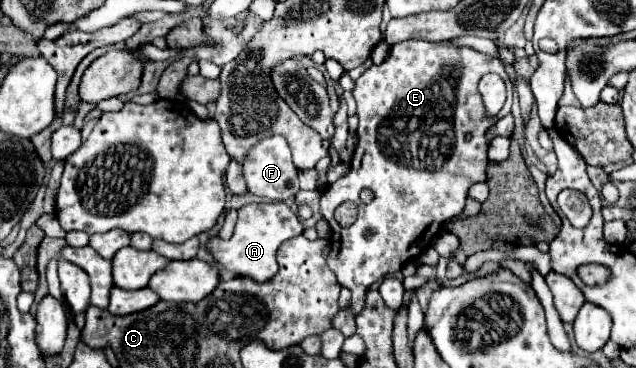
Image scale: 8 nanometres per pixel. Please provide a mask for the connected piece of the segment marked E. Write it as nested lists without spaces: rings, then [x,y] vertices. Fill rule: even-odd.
[[[403,41],[403,43],[397,43],[389,49],[389,57],[381,63],[381,65],[373,65],[369,67],[357,81],[355,81],[355,87],[353,87],[353,97],[357,101],[357,115],[359,115],[359,129],[357,129],[357,147],[355,147],[355,153],[353,153],[353,159],[351,159],[351,169],[345,177],[341,177],[339,181],[327,185],[323,191],[321,191],[321,215],[329,221],[331,225],[331,253],[327,257],[327,263],[329,263],[329,269],[337,275],[339,283],[343,287],[349,287],[353,297],[351,297],[351,307],[353,307],[353,313],[357,315],[361,309],[363,309],[363,303],[365,303],[365,291],[371,283],[377,283],[377,281],[383,281],[387,275],[391,273],[397,273],[407,261],[411,259],[417,259],[427,243],[431,245],[433,239],[439,235],[439,227],[447,221],[447,219],[453,219],[453,217],[459,217],[465,209],[465,197],[467,197],[467,191],[473,183],[477,181],[485,181],[485,167],[487,167],[487,147],[489,147],[489,141],[485,139],[485,131],[493,125],[493,119],[501,119],[505,115],[511,113],[511,99],[513,99],[513,87],[511,87],[511,81],[503,69],[503,65],[495,59],[495,57],[489,57],[489,55],[483,55],[483,53],[477,53],[475,49],[469,49],[469,47],[459,47],[459,45],[451,45],[451,43],[429,43],[429,41]],[[487,73],[497,73],[505,85],[507,85],[507,103],[503,105],[503,109],[499,111],[499,115],[495,117],[489,117],[487,111],[485,111],[485,103],[481,101],[481,95],[479,95],[479,89],[477,89],[477,83],[483,75]],[[465,133],[473,133],[469,141],[465,141]],[[363,189],[371,189],[375,199],[371,203],[361,203],[359,199],[359,193]],[[343,201],[355,201],[359,205],[359,215],[357,215],[357,221],[351,225],[351,227],[341,227],[335,219],[333,219],[333,211],[339,203]],[[367,231],[373,231],[373,235],[367,239],[365,233]]]

